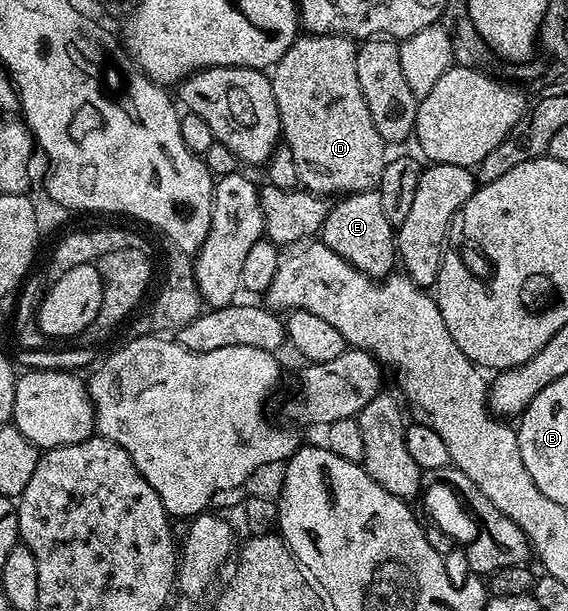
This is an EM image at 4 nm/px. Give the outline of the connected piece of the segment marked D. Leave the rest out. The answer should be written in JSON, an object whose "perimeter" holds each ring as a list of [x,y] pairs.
{"perimeter":[[[300,35],[281,54],[275,67],[270,69],[273,98],[277,102],[277,114],[281,140],[293,150],[293,162],[297,166],[300,185],[308,192],[324,198],[339,198],[352,192],[369,192],[378,189],[381,174],[389,159],[388,145],[377,134],[373,118],[369,118],[369,106],[361,94],[361,82],[357,82],[356,41],[349,36]]]}

